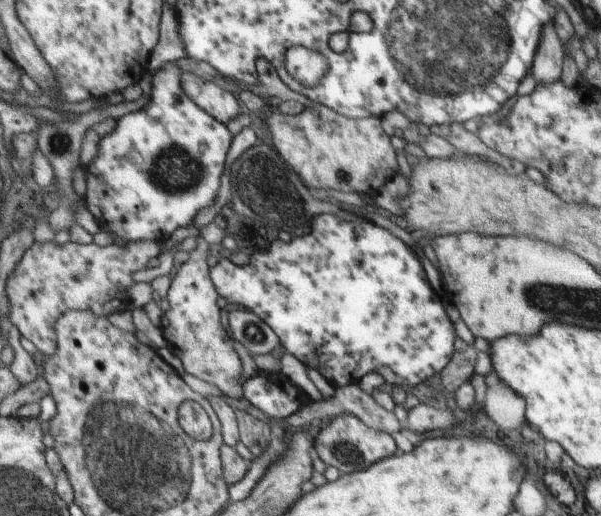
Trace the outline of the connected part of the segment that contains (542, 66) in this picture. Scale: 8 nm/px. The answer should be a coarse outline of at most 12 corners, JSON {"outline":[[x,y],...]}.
{"outline":[[554,24],[545,25],[533,64],[537,84],[561,77],[564,57]]}

